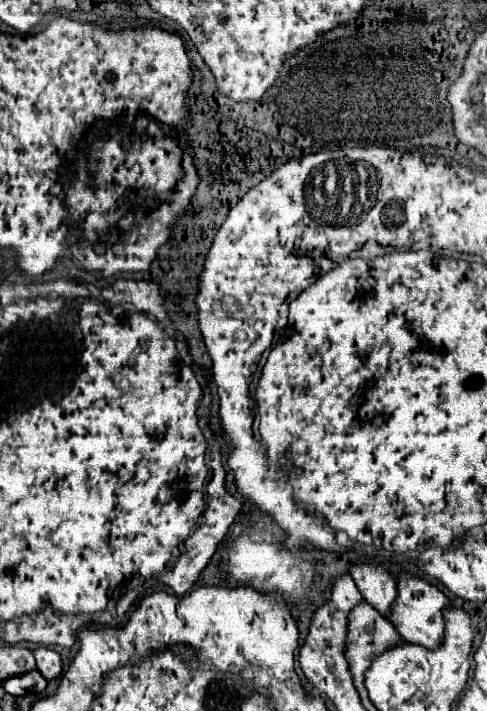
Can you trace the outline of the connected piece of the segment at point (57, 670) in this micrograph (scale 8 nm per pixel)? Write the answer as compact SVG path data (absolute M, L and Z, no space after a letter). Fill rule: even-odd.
M40 646L40 648L34 650L34 658L36 658L38 672L40 672L46 680L56 680L56 678L62 674L62 658L60 658L58 652Z

